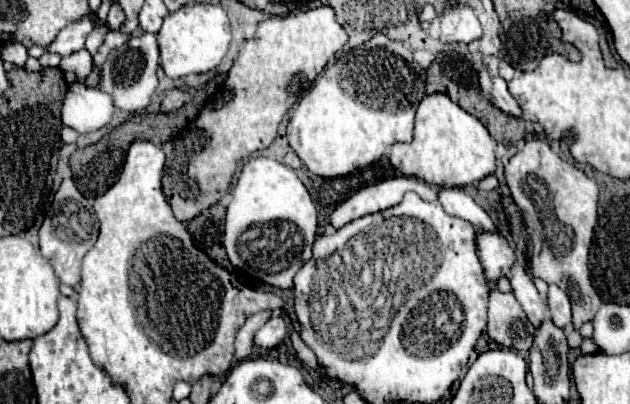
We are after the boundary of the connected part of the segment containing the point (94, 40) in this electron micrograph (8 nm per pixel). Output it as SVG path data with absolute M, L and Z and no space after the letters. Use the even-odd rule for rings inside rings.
M97 25L93 31L91 31L91 35L87 37L87 43L85 43L85 49L89 51L89 53L95 53L97 49L99 49L99 45L103 43L103 37L109 33L109 29L107 27L101 27L101 25Z

